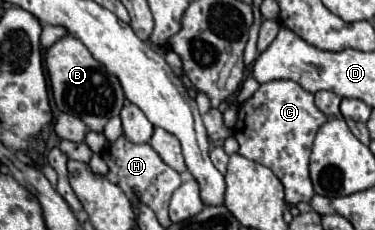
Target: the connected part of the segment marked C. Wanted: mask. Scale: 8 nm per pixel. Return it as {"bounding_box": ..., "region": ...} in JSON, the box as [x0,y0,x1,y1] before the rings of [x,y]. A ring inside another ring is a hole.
{"bounding_box":[234,81,326,205],"region":[[[268,81],[240,105],[234,137],[240,143],[240,155],[266,165],[284,185],[286,201],[296,205],[310,201],[314,195],[309,175],[310,147],[318,129],[326,123],[326,115],[314,105],[314,95],[296,81]]]}

